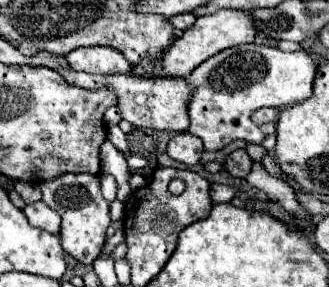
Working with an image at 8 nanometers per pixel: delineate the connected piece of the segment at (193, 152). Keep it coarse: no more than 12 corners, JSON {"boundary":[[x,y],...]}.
{"boundary":[[178,133],[168,155],[186,165],[198,163],[204,147],[192,133]]}

